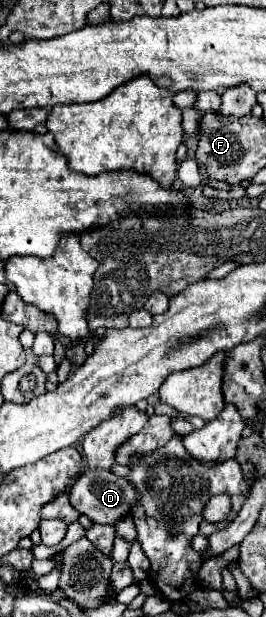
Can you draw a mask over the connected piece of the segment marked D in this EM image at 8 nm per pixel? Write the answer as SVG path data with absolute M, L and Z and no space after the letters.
M87 469L83 475L79 475L73 481L73 485L69 489L69 501L77 511L87 515L93 523L117 525L117 521L125 519L125 515L131 515L131 503L137 501L137 489L129 479L117 477L111 471Z

